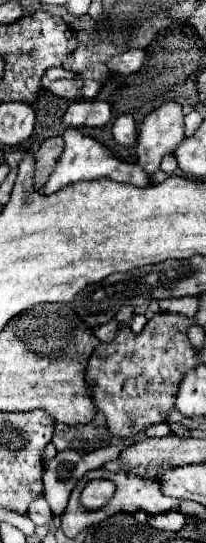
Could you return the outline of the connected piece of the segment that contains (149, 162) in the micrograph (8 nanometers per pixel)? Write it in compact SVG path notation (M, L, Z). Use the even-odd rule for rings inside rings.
M165 102L153 110L139 126L137 164L151 176L159 170L163 156L173 154L185 140L183 108L177 102Z

